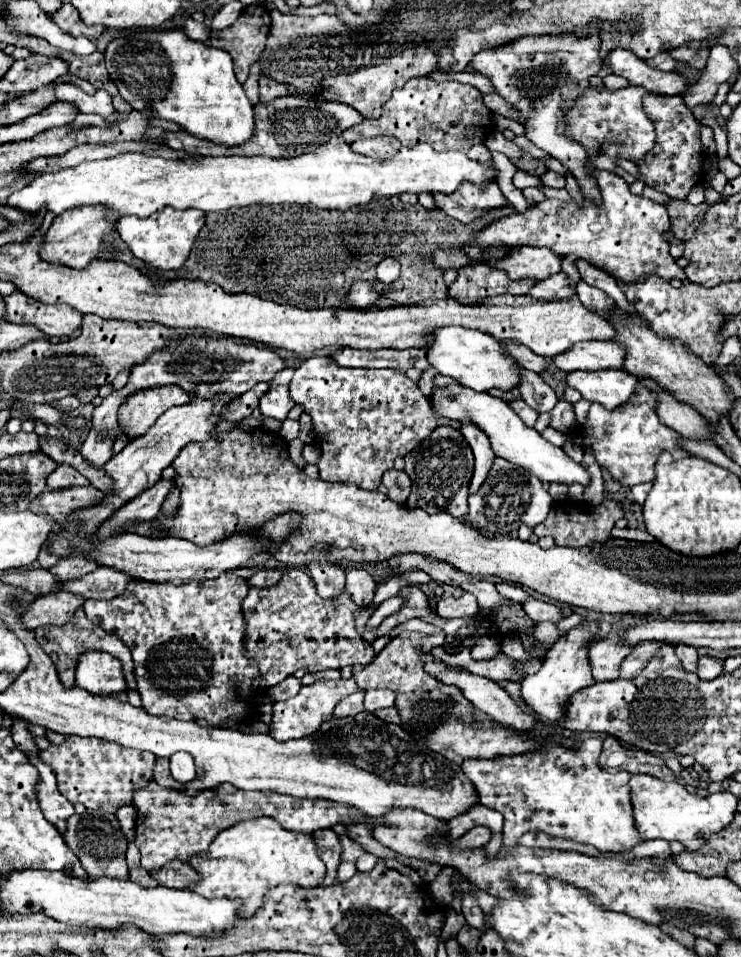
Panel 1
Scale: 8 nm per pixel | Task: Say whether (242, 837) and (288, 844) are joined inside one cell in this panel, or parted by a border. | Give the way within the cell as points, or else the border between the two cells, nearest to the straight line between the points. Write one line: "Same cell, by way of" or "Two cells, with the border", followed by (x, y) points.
Same cell, by way of (288, 847)

